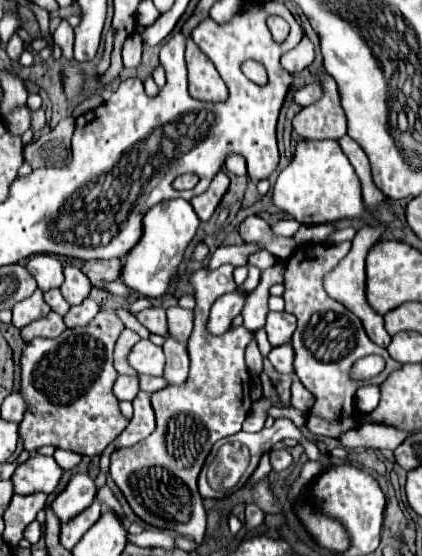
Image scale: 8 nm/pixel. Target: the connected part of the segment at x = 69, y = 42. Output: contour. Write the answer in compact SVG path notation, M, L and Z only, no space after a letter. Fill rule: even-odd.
M63 18L61 24L57 26L55 34L53 34L55 44L61 46L63 50L63 58L65 60L73 60L73 42L75 42L75 34L73 34L73 26Z

